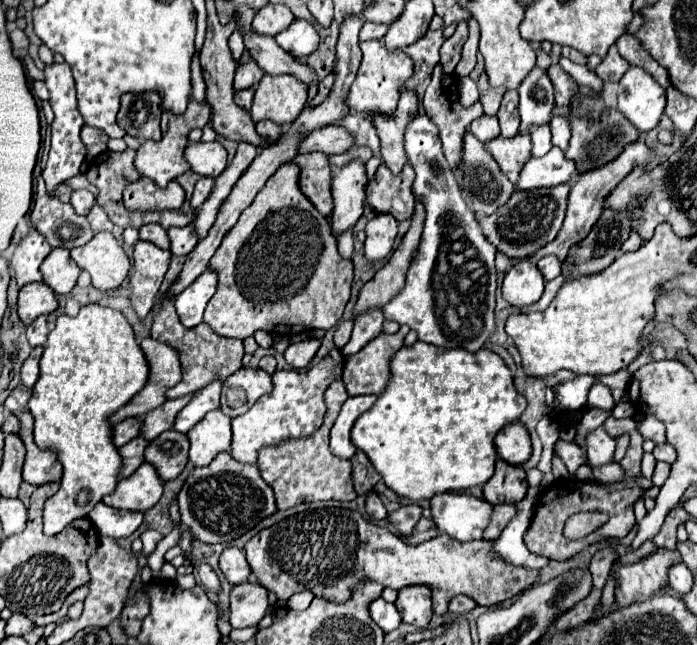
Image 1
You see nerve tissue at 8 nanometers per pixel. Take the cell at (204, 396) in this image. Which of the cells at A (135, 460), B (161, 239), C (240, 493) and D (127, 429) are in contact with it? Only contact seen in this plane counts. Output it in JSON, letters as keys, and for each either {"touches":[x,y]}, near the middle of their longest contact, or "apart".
{"A":"apart","B":"apart","C":"apart","D":"apart"}

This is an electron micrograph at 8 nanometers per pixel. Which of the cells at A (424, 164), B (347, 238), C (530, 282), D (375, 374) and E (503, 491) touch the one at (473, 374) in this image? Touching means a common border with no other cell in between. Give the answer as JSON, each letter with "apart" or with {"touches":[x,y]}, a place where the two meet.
{"A":{"touches":[449,348]},"B":"apart","C":"apart","D":{"touches":[391,369]},"E":{"touches":[493,472]}}

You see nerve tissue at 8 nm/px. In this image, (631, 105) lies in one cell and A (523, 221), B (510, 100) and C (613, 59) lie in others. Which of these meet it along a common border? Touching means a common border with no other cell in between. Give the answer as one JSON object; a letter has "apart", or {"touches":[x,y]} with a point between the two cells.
{"A":"apart","B":"apart","C":{"touches":[623,74]}}

